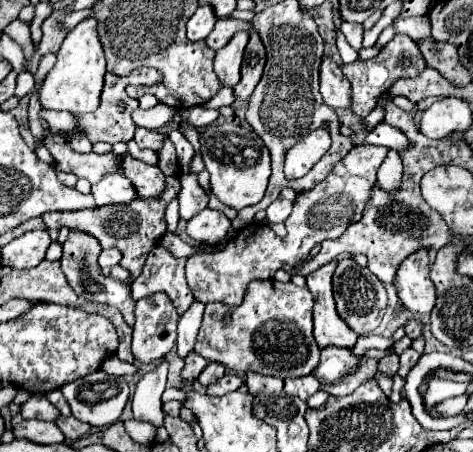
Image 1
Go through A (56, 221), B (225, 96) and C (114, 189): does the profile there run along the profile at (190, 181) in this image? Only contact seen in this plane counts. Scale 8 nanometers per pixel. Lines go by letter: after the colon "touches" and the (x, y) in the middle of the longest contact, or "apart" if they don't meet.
A: touches (180, 186)
B: apart
C: apart

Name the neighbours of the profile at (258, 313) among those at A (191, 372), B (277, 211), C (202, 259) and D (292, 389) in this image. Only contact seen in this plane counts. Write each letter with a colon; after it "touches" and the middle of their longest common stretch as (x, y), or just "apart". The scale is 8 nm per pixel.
A: touches (202, 356)
B: apart
C: touches (243, 297)
D: touches (297, 376)

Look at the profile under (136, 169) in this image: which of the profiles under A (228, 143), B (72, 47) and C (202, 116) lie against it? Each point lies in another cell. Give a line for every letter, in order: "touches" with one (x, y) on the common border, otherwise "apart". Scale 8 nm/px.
A: apart
B: apart
C: apart

